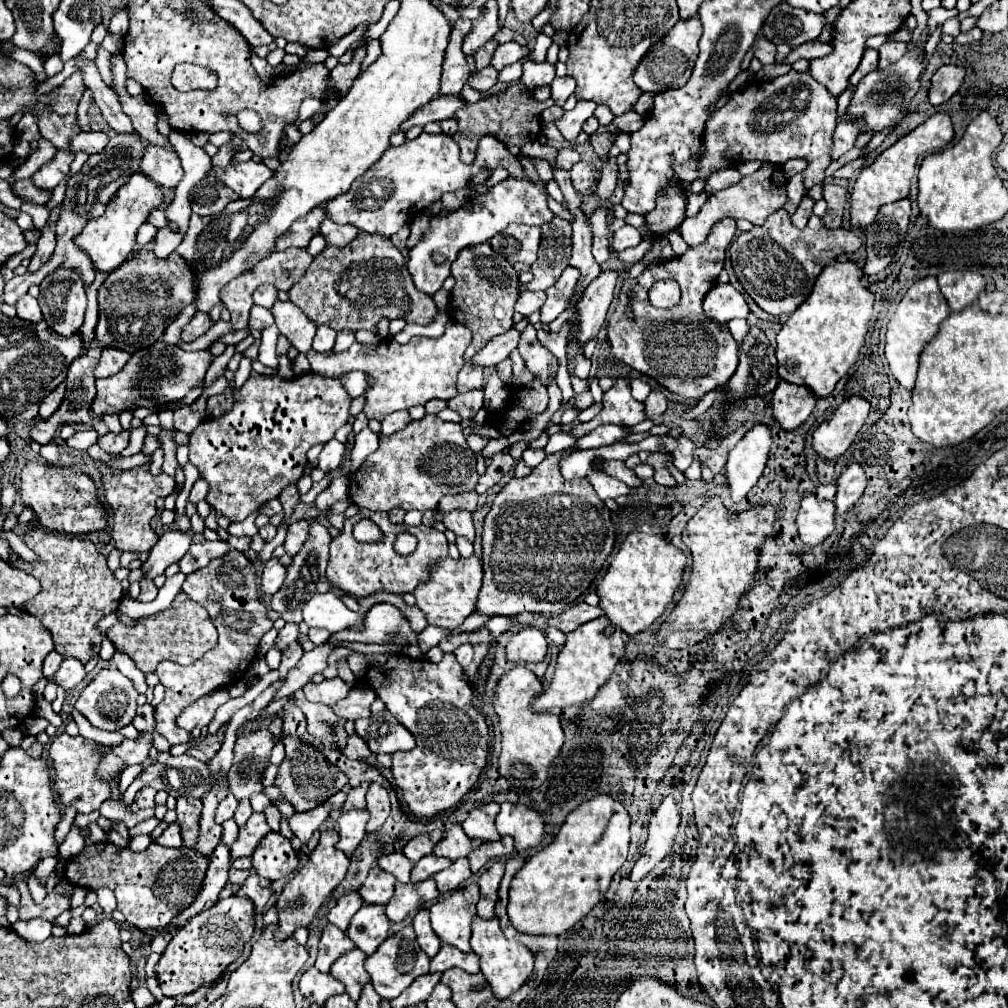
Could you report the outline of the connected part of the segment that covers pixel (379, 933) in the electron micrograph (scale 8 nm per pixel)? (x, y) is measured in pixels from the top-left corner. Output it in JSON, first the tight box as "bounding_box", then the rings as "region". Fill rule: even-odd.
{"bounding_box":[346,904,390,956],"region":[[[364,904],[362,910],[352,918],[346,934],[352,938],[356,948],[362,948],[368,956],[390,936],[390,920],[384,914],[384,906]]]}

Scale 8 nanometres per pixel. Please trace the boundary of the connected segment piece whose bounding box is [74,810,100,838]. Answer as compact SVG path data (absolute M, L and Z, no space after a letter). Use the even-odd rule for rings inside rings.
M98 810L96 812L90 812L90 814L78 814L76 816L76 822L74 824L78 826L82 838L90 838L90 824L94 824L98 818L100 818L100 812Z

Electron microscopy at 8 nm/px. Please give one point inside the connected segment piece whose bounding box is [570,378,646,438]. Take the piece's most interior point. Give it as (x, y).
(619, 408)

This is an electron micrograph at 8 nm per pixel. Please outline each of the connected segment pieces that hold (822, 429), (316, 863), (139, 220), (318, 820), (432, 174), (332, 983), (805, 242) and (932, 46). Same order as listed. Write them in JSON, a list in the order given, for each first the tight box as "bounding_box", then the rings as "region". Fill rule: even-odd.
[{"bounding_box":[812,396,870,460],"region":[[[852,396],[852,398],[844,400],[836,408],[832,418],[824,420],[818,426],[818,430],[812,434],[814,450],[828,460],[842,456],[854,442],[860,428],[866,424],[868,414],[870,414],[868,400],[864,400],[860,396]]]},{"bounding_box":[276,830,348,938],"region":[[[324,830],[320,836],[320,844],[316,846],[316,850],[310,854],[310,862],[284,886],[278,902],[276,902],[276,910],[278,910],[278,936],[290,938],[296,928],[300,926],[310,926],[314,914],[318,912],[318,908],[324,904],[324,900],[332,894],[332,890],[344,880],[346,870],[348,870],[348,858],[344,852],[340,852],[334,844],[338,842],[338,832],[336,830]]]},{"bounding_box":[74,172,164,272],"region":[[[136,172],[128,180],[128,184],[118,190],[116,198],[110,202],[106,212],[100,218],[94,218],[86,224],[86,228],[74,238],[74,244],[92,258],[96,270],[110,272],[110,270],[118,268],[134,250],[138,250],[136,232],[148,220],[148,214],[154,208],[158,208],[162,202],[164,202],[162,188],[156,182],[150,182],[150,178],[146,178],[146,174]]]},{"bounding_box":[290,790,346,842],"region":[[[340,790],[338,794],[330,796],[322,806],[316,806],[314,810],[310,812],[300,812],[300,814],[294,814],[290,818],[290,828],[294,832],[294,836],[300,840],[300,842],[308,842],[312,838],[312,834],[324,824],[324,820],[328,818],[328,814],[332,810],[340,810],[342,804],[346,800],[346,792]]]},{"bounding_box":[326,132,524,236],"region":[[[422,132],[418,138],[406,140],[402,146],[390,146],[384,152],[384,156],[374,166],[370,166],[370,170],[366,170],[366,174],[362,174],[362,178],[354,180],[354,186],[346,194],[340,194],[338,198],[326,202],[326,212],[338,224],[354,224],[354,226],[358,226],[364,232],[378,232],[382,236],[392,236],[402,226],[406,226],[410,216],[418,214],[420,208],[432,206],[446,192],[454,192],[454,190],[470,186],[472,178],[476,174],[480,174],[484,168],[488,172],[492,172],[498,166],[506,168],[508,176],[512,176],[512,178],[522,178],[524,176],[524,168],[520,166],[518,158],[514,154],[510,154],[510,150],[502,142],[492,138],[492,136],[484,136],[480,140],[480,146],[478,146],[478,152],[476,152],[476,158],[474,158],[472,164],[462,164],[460,158],[458,158],[458,144],[454,142],[452,136],[448,136],[444,132],[440,132],[440,134],[426,134],[426,132]]]},{"bounding_box":[300,966,344,1006],"region":[[[312,966],[300,978],[300,992],[302,992],[302,996],[306,1000],[310,1000],[310,1002],[314,1002],[318,1006],[324,1006],[324,1002],[330,996],[342,994],[344,986],[332,974],[324,974],[324,972],[320,972],[320,970],[316,970]]]},{"bounding_box":[730,210,862,316],"region":[[[784,210],[774,212],[762,226],[736,236],[730,244],[730,260],[742,288],[754,302],[772,316],[790,316],[802,304],[822,272],[838,254],[856,252],[862,240],[844,228],[826,228],[822,218],[812,216],[804,230],[798,230]]]},{"bounding_box":[924,26,941,70],"region":[[[941,26],[937,28],[928,38],[926,45],[925,45],[925,59],[924,59],[924,70],[926,69],[930,57],[932,56],[933,52],[936,50],[936,47],[941,40]]]}]

